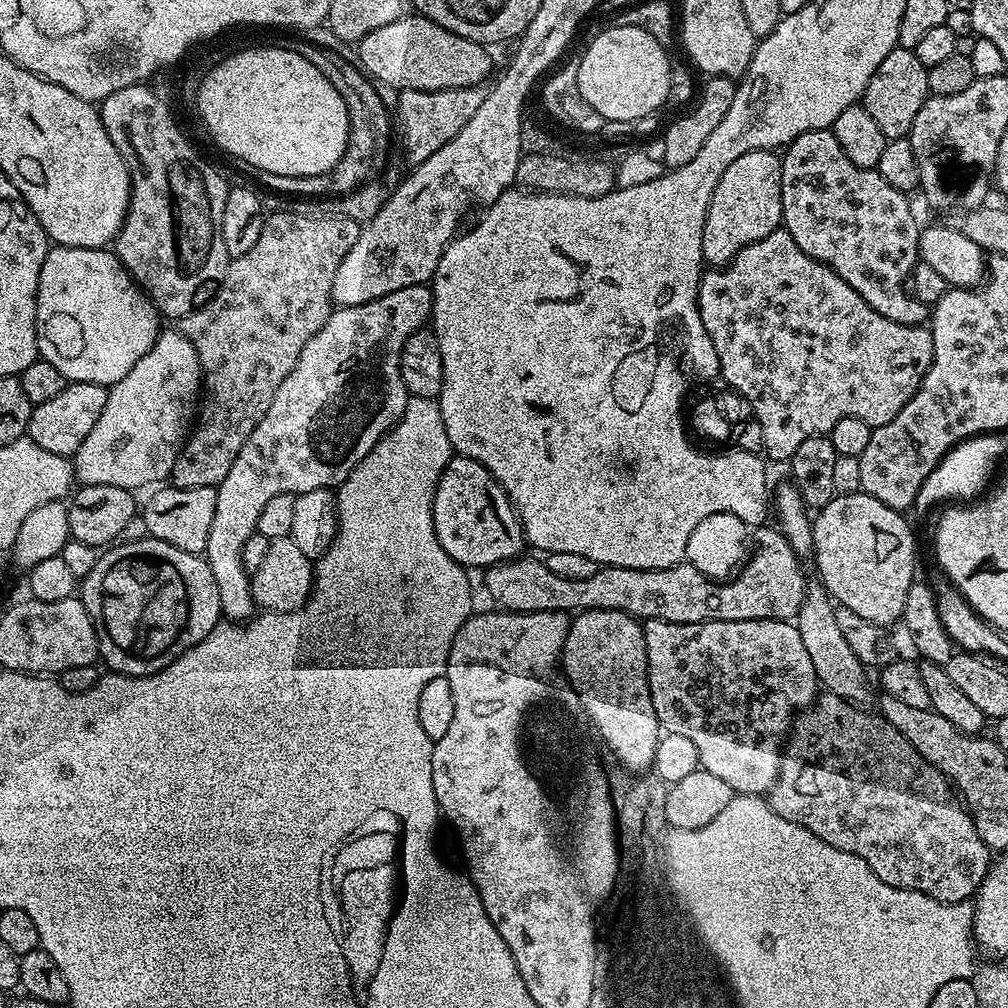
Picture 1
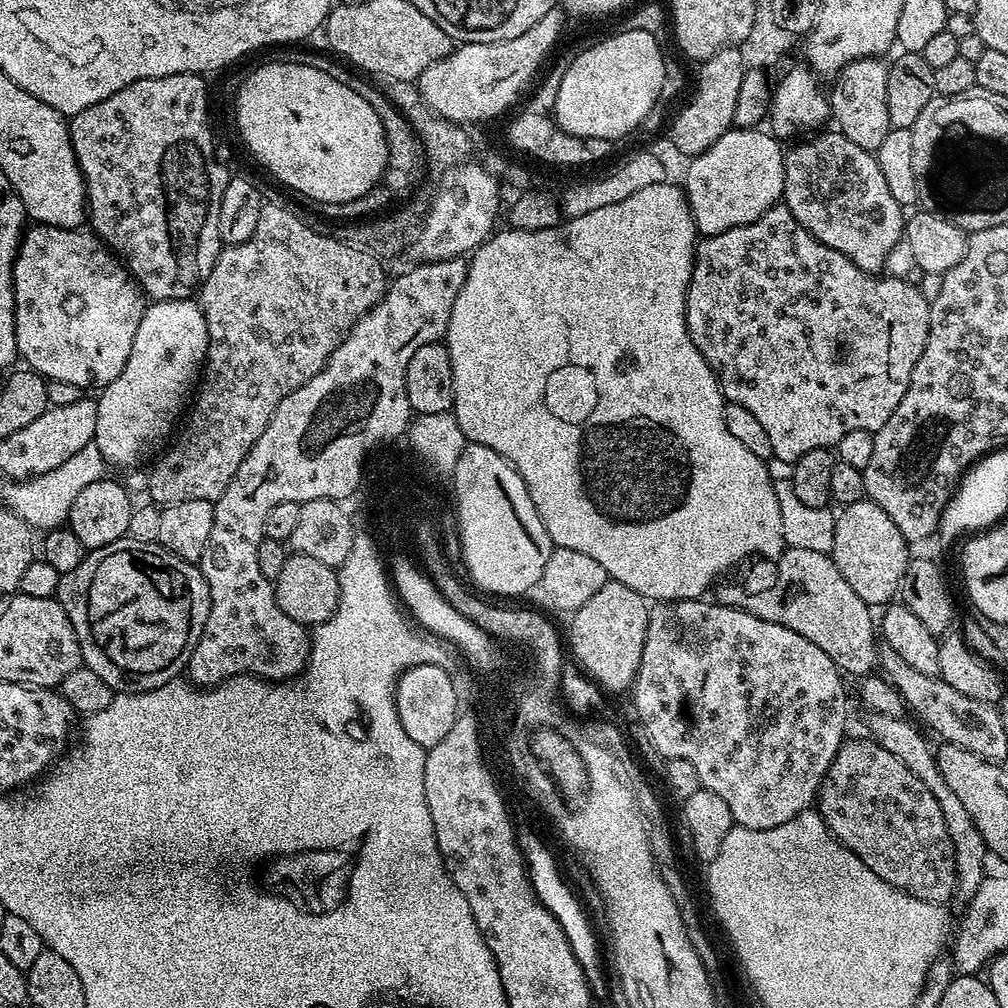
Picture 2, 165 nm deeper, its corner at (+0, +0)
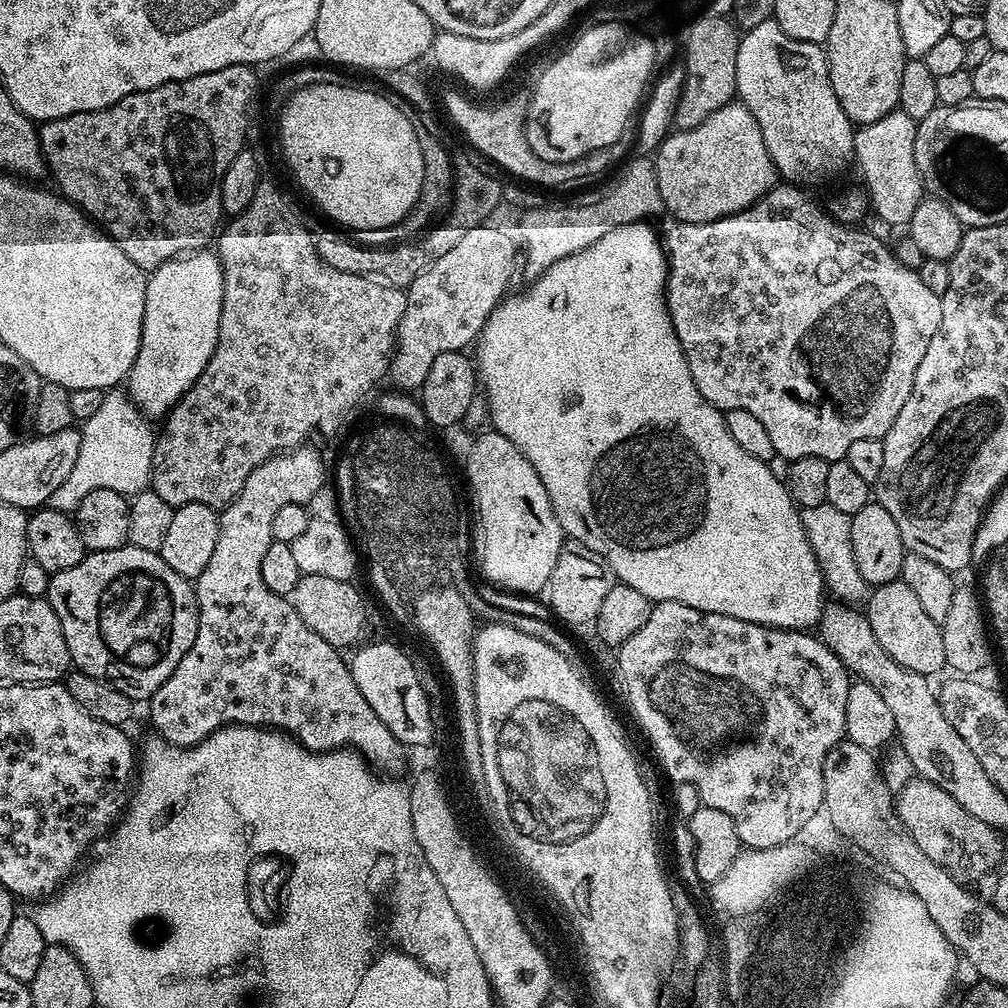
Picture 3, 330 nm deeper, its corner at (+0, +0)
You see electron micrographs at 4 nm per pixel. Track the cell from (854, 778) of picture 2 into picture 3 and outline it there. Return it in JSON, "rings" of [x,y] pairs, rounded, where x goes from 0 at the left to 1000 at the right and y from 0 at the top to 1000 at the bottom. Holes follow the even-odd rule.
{"rings":[[[904,772],[888,787],[887,801],[893,820],[909,836],[911,843],[931,859],[947,867],[949,870],[976,869],[996,849],[997,830],[988,822],[978,819],[956,804],[931,780],[922,774]]]}

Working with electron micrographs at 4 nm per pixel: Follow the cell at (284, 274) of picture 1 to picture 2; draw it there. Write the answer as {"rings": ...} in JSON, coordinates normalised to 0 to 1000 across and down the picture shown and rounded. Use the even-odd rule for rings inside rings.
{"rings":[[[263,201],[259,205],[256,224],[252,224],[252,232],[244,240],[219,245],[208,276],[204,276],[196,291],[196,301],[204,315],[206,351],[189,402],[190,414],[183,426],[178,426],[175,441],[147,472],[150,499],[162,502],[189,496],[213,498],[221,490],[252,438],[260,435],[260,427],[264,427],[276,399],[321,366],[327,351],[345,334],[346,327],[384,290],[387,278],[381,275],[377,262],[378,255],[342,238],[333,238],[324,229],[309,226],[278,202]]]}

